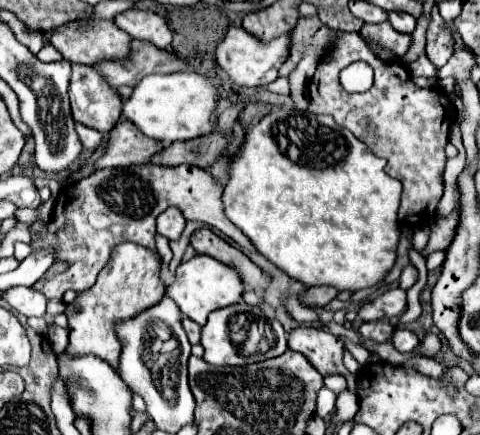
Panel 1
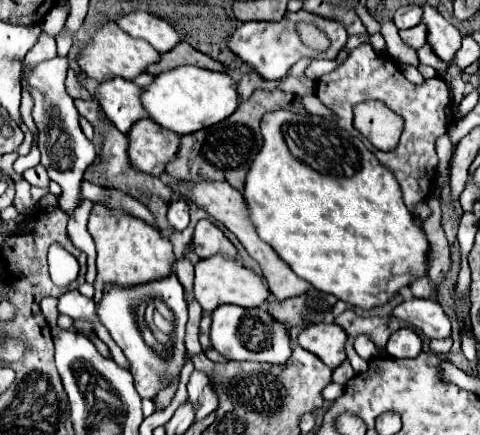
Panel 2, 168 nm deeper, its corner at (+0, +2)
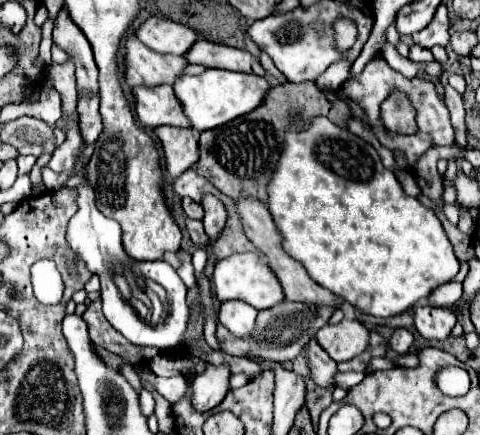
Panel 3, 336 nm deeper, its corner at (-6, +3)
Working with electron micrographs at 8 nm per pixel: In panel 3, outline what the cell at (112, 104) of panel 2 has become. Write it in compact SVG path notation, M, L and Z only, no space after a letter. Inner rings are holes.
M162 84L154 88L132 88L134 96L134 112L142 126L156 128L156 126L190 126L188 120L182 116L182 108L174 100L172 86Z

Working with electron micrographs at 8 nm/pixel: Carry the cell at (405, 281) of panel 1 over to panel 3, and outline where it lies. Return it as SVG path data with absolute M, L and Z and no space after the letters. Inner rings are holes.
M448 282L432 290L428 296L430 306L454 306L462 296L462 284L458 282Z

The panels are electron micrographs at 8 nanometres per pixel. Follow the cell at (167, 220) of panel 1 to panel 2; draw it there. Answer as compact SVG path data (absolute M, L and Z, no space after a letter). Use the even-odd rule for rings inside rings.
M172 201L168 209L168 221L176 231L182 231L188 227L190 217L188 217L188 203L186 201Z

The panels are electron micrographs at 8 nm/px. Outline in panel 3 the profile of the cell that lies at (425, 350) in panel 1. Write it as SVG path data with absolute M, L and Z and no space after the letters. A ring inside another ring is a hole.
M430 304L414 308L414 326L428 340L444 340L456 324L456 314L450 308L436 308Z

